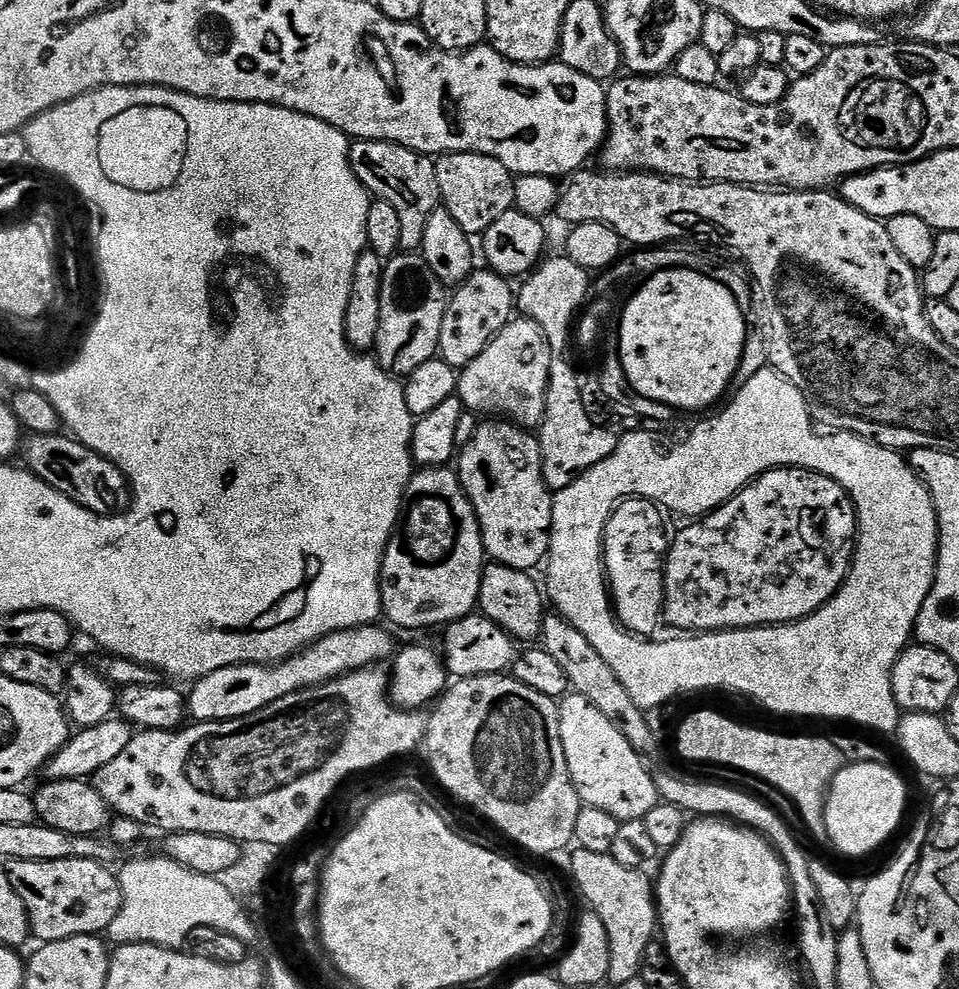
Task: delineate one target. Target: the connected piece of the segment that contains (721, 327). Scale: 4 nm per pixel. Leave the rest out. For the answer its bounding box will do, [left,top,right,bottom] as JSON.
[618,268,748,412]

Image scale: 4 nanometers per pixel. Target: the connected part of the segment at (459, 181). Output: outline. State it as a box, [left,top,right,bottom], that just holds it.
[436,152,516,238]

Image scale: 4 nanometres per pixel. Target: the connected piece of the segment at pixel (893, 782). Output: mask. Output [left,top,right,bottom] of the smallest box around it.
[824,763,908,856]

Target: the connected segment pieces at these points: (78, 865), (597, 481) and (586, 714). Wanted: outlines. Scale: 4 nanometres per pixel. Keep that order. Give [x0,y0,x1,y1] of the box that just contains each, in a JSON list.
[[6,860,122,944],[546,366,940,733],[559,694,658,820]]

